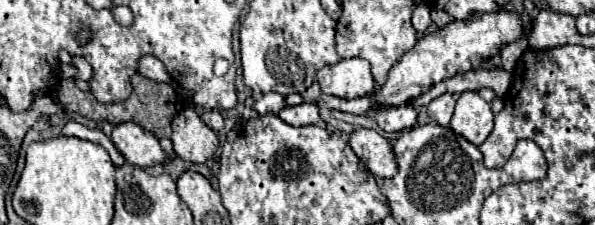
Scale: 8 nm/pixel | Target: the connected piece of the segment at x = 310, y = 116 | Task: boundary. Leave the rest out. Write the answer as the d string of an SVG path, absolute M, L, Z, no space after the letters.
M302 103L296 107L284 107L278 117L294 127L304 127L304 125L318 125L324 127L324 121L318 115L318 107L314 103Z

